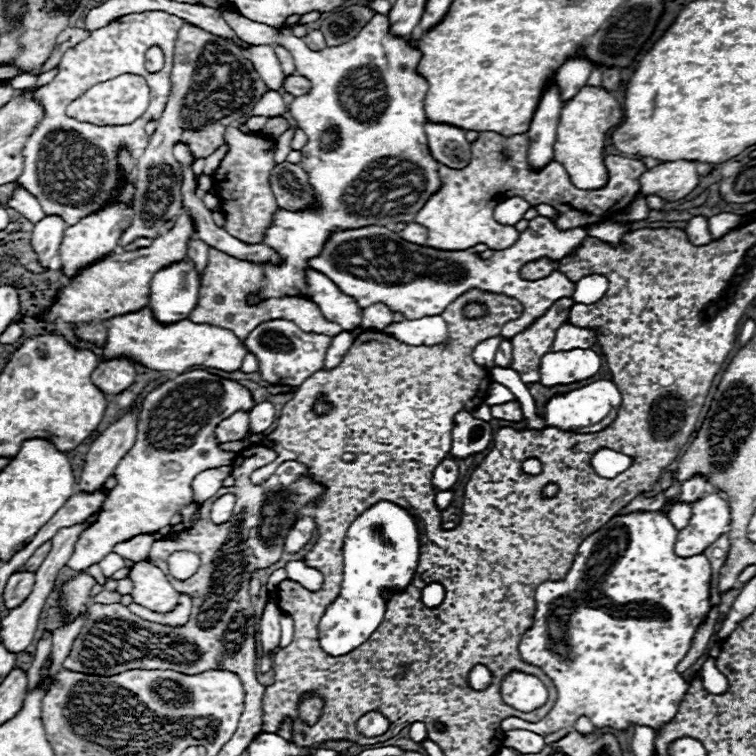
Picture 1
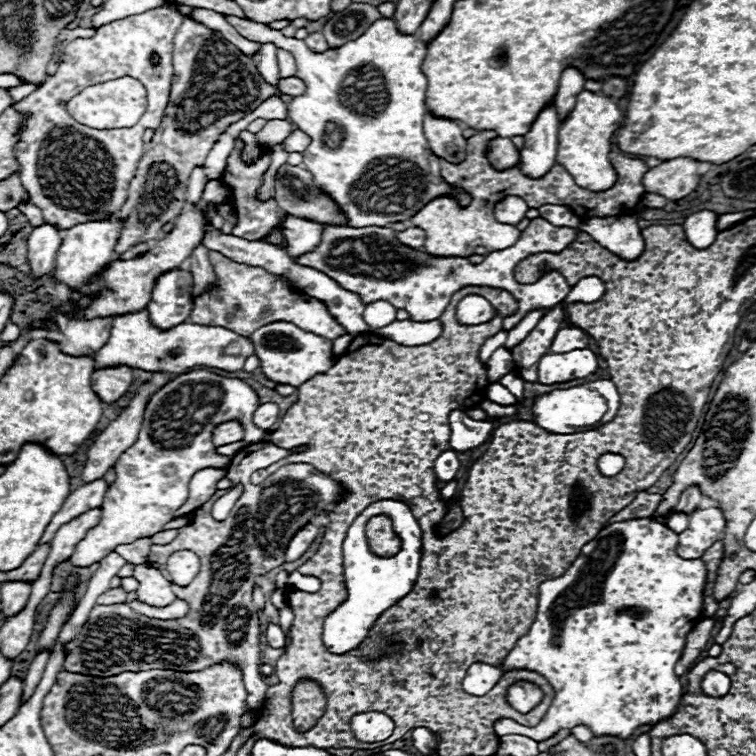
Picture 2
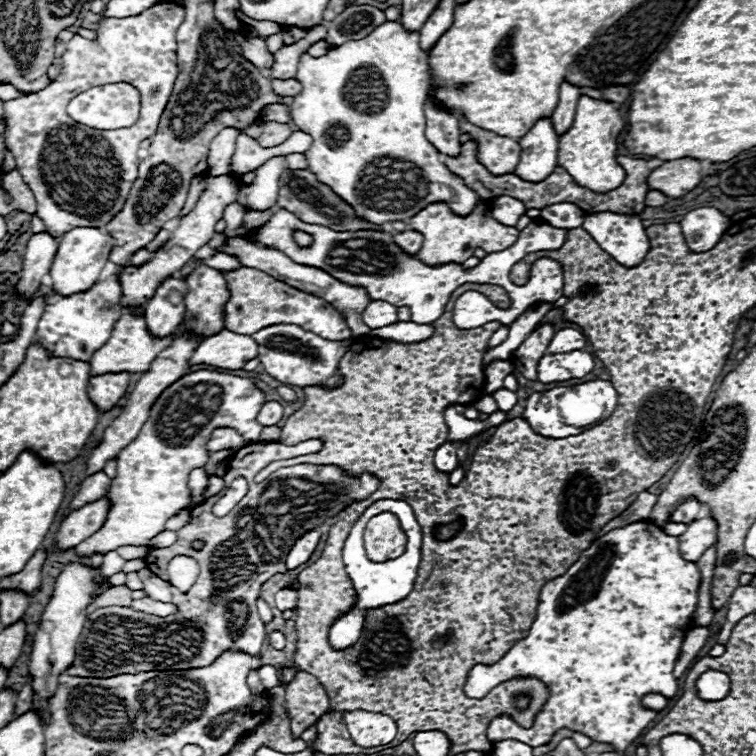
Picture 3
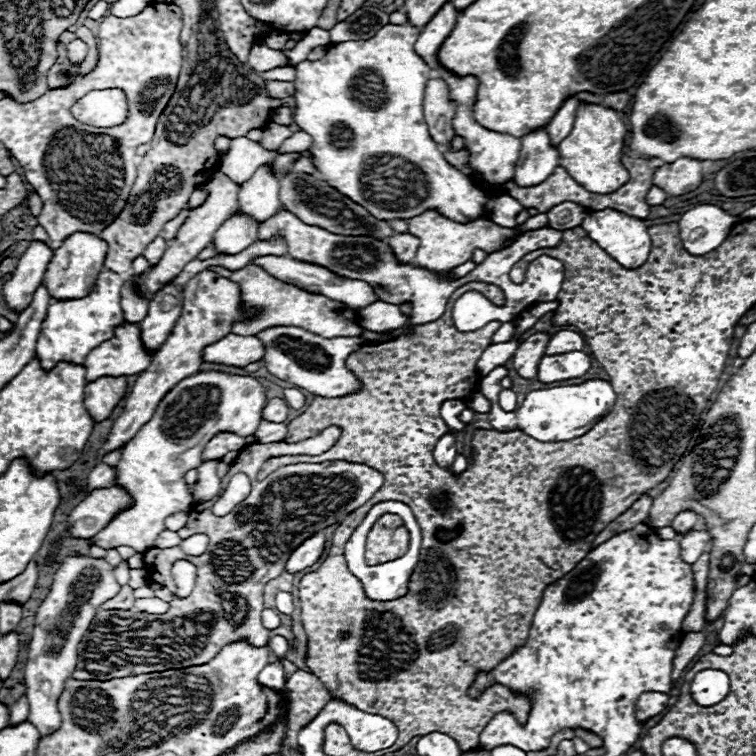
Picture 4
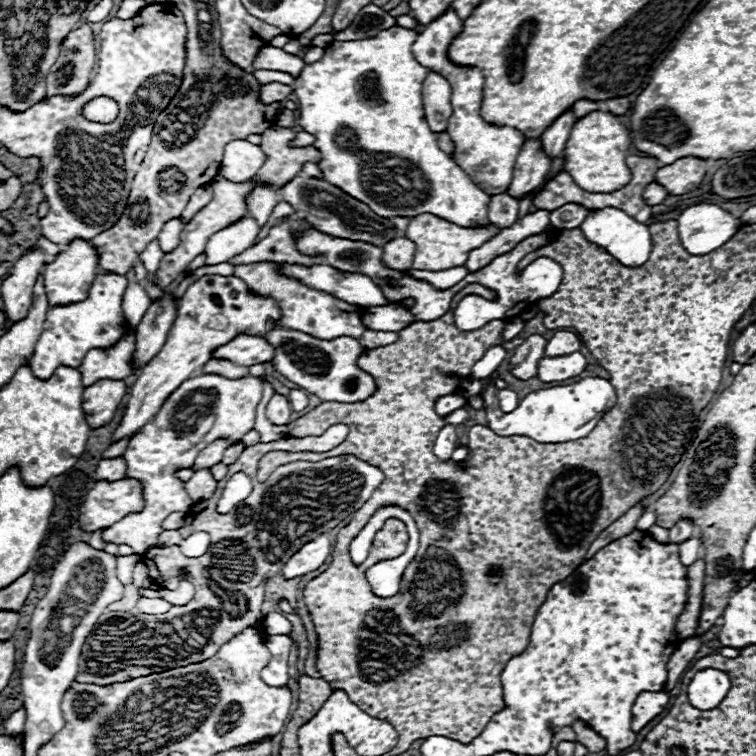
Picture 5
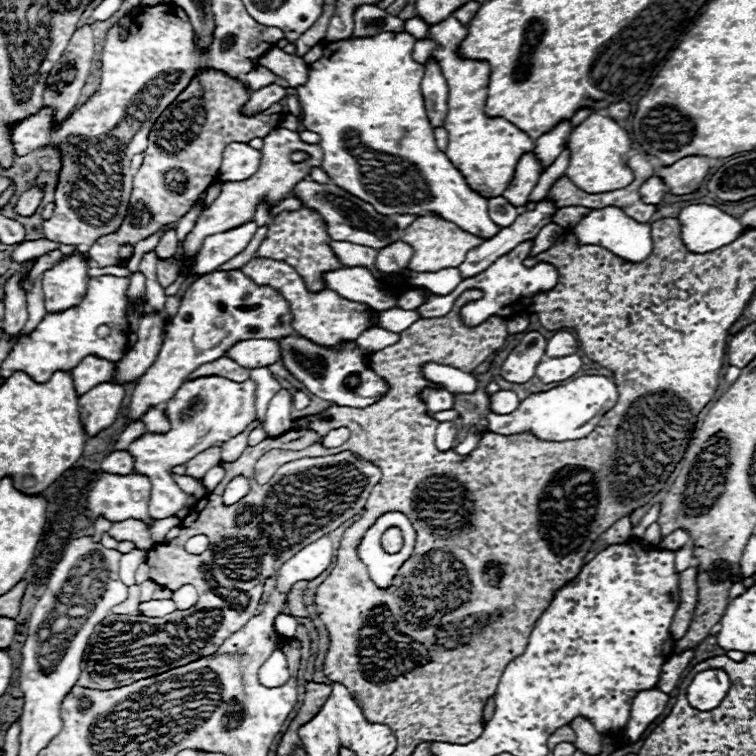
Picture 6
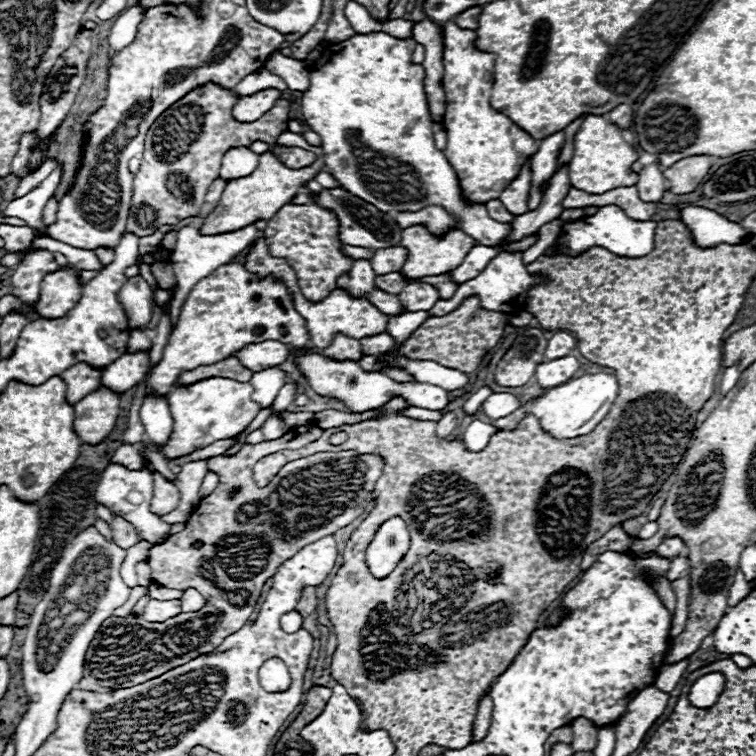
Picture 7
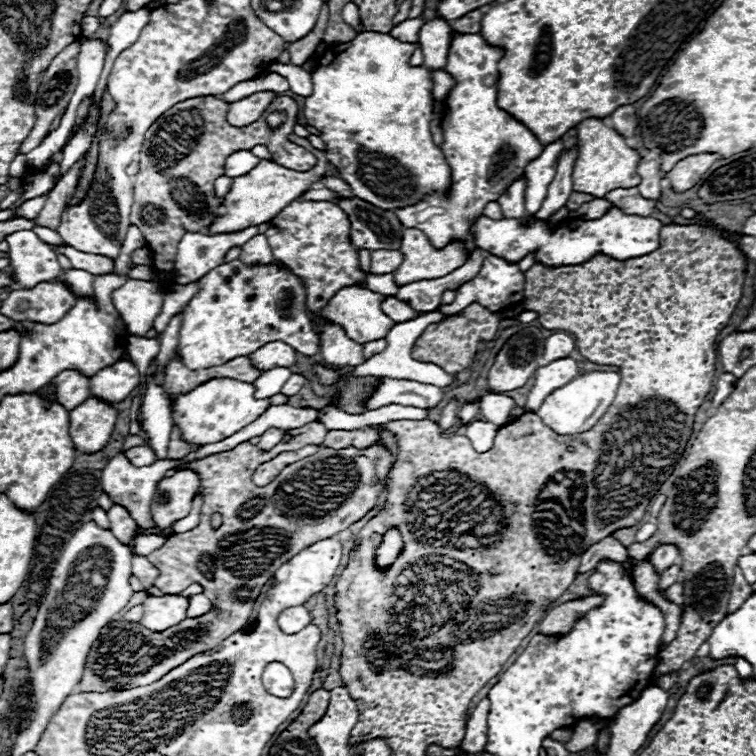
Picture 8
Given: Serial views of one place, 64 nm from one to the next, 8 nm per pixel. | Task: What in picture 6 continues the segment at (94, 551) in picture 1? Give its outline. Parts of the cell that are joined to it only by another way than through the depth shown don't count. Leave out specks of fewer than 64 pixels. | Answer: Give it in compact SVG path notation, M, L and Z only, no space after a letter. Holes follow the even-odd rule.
M202 376L186 380L164 406L164 414L170 420L170 430L166 434L152 434L146 430L128 446L128 452L134 456L134 472L146 476L152 484L148 500L148 516L152 520L172 516L188 502L186 492L182 492L174 478L170 478L174 466L186 464L198 452L238 436L256 420L254 394L256 382L252 382L250 378L244 382L232 382L222 376ZM122 520L122 522L114 522L112 528L108 530L108 534L114 540L130 540L134 544L134 548L144 548L150 550L154 546L152 538L150 538L150 526L142 520Z

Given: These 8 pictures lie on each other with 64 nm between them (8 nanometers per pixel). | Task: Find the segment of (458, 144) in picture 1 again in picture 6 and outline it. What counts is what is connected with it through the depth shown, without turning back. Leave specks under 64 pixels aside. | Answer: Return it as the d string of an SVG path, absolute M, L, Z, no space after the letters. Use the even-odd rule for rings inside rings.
M434 60L426 62L426 76L422 78L422 96L432 128L442 128L448 116L448 84Z

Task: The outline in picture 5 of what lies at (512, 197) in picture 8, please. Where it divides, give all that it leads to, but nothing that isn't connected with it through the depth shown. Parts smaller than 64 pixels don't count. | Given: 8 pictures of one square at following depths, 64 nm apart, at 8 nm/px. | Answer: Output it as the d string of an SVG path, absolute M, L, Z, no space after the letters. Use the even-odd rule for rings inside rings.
M526 138L514 166L514 180L506 192L520 200L526 192L538 188L546 180L550 168L552 168L552 158L548 158L546 152L542 150L542 140Z

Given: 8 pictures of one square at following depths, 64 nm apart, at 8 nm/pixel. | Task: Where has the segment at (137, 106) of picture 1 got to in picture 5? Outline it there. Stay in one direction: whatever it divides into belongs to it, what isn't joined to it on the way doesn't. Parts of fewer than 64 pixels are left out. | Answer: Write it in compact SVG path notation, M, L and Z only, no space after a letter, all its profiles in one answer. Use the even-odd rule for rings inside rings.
M98 96L90 102L86 102L80 110L80 114L86 120L94 120L100 124L110 124L118 118L118 102L108 98L108 96Z

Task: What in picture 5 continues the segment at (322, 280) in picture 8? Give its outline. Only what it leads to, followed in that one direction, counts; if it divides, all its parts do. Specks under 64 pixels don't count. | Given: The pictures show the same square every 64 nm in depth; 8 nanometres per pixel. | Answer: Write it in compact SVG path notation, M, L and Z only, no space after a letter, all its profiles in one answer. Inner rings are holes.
M290 218L290 222L282 222L270 228L270 234L260 240L258 244L246 248L246 252L234 256L234 260L230 260L232 266L240 266L240 264L252 264L252 262L264 262L264 260L272 260L272 262L298 262L298 264L324 264L324 260L320 258L310 258L310 256L302 256L296 250L296 244L292 240L292 228L302 228L302 226L310 226L308 222L300 220L300 218Z

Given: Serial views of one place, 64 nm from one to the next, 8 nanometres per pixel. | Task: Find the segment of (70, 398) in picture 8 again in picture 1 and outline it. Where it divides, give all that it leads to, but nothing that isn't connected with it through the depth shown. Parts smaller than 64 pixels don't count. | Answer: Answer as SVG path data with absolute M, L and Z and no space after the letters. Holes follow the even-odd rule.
M144 306L138 312L128 312L124 316L116 316L110 320L106 352L102 358L114 356L130 356L134 362L140 362L152 370L170 370L174 374L182 374L190 366L218 368L224 372L240 370L246 346L234 338L232 332L210 326L210 324L194 324L190 320L180 320L172 324L160 324L152 310Z

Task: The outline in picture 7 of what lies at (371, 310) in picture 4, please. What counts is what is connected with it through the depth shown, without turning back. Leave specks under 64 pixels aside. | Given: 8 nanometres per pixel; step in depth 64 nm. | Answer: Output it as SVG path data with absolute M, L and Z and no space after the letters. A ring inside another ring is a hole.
M426 311L404 312L398 316L388 316L386 330L396 338L396 346L404 342L430 315Z

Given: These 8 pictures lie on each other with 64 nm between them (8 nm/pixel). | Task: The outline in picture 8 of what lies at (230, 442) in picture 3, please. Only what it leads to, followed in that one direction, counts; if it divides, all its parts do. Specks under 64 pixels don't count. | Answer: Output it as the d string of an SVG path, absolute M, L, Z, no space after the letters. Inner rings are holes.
M190 468L176 472L174 476L164 476L160 480L160 488L168 490L172 500L170 504L158 504L158 496L154 496L152 500L152 518L156 520L156 524L160 528L172 526L176 520L182 520L184 516L188 516L188 512L192 510L192 500L194 494L200 486L200 476L196 472L192 472Z

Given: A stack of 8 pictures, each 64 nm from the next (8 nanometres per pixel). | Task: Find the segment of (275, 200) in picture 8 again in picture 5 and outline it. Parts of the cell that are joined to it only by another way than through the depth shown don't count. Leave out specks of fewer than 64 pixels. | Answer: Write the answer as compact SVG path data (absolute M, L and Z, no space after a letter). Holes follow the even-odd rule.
M272 126L262 134L262 150L268 154L264 166L258 170L256 178L282 188L290 176L296 176L304 162L318 162L320 152L314 146L290 148L288 142L296 136L292 128ZM218 174L218 176L214 176L214 180L210 182L210 188L212 188L212 192L214 192L212 200L182 228L182 232L180 232L180 244L178 244L172 252L164 254L164 258L162 258L162 262L160 262L160 268L156 270L156 276L154 276L154 284L156 284L156 286L166 288L170 282L174 282L174 280L178 278L178 274L180 274L198 254L204 252L206 242L208 242L208 238L210 238L214 232L218 232L218 230L222 230L226 224L230 224L230 222L234 222L234 220L246 216L244 196L252 190L252 182L250 182L250 180L248 180L248 182L242 182L242 184L236 184L236 182L230 182L230 180L226 180L226 178L222 178L222 176Z

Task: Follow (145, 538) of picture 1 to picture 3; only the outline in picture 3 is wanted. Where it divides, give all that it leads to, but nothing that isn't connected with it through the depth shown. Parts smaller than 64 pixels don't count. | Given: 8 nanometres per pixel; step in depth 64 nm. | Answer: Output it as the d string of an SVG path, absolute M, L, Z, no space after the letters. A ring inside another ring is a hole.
M120 546L120 548L116 548L116 552L118 552L124 560L146 558L146 554L148 554L148 546Z

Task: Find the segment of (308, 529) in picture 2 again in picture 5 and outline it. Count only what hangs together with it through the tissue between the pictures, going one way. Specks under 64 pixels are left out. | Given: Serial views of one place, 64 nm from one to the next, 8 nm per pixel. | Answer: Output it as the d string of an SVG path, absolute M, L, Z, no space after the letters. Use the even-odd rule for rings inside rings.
M326 534L314 538L312 542L306 542L282 568L282 574L286 578L296 578L302 576L306 572L316 570L318 566L322 566L326 562L330 554L330 540Z

